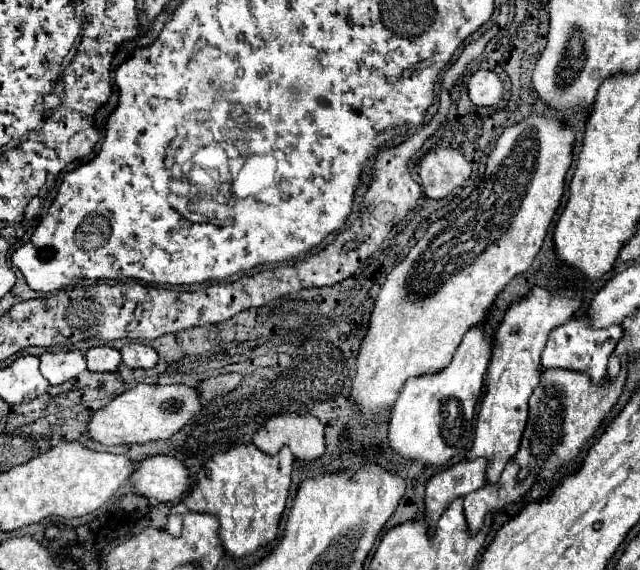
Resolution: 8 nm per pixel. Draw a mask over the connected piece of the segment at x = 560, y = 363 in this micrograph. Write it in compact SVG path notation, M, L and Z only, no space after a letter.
M581 314L581 316L569 318L565 324L553 328L549 332L545 350L541 354L541 366L543 368L567 368L567 370L587 372L593 382L601 382L601 378L607 374L609 354L617 346L617 340L621 338L623 328L619 324L613 324L609 328L593 328L589 322L591 322L589 316Z

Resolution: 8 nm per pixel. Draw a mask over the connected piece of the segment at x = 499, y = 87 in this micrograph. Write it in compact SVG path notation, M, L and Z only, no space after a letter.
M479 70L467 80L469 100L475 106L497 106L503 100L503 84L495 72Z

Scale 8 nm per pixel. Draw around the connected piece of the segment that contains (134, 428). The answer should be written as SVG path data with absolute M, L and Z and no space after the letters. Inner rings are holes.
M137 384L113 398L107 406L91 414L87 432L95 442L117 446L117 444L145 444L153 440L167 440L179 432L197 412L201 410L199 392L189 386L149 386Z

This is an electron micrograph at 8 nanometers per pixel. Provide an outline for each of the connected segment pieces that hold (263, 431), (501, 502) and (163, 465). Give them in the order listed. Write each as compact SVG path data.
M273 414L253 434L253 444L269 456L277 454L281 444L287 444L295 460L315 460L325 452L323 424L313 414Z
M509 460L499 482L485 484L483 488L465 496L465 518L471 534L479 532L483 526L483 518L487 514L501 512L507 504L517 502L521 498L521 484L517 482L519 466L515 460Z
M149 456L137 462L129 482L135 486L137 494L149 500L171 502L189 490L189 472L181 462L169 456Z

